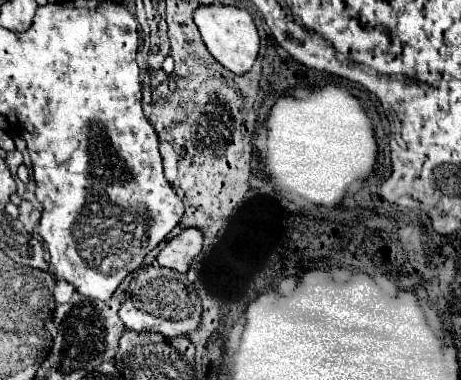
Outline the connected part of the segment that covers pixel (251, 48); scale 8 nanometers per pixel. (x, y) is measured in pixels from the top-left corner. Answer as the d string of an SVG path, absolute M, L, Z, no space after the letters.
M210 3L210 5L202 5L194 11L194 23L202 35L206 49L220 65L224 65L226 69L230 69L236 75L250 71L250 67L258 55L258 49L260 49L260 37L258 37L256 25L248 11L238 9L234 5Z

